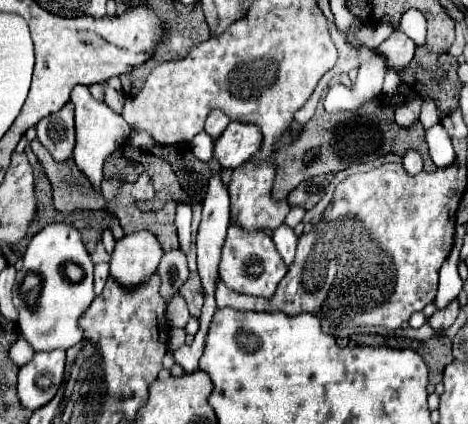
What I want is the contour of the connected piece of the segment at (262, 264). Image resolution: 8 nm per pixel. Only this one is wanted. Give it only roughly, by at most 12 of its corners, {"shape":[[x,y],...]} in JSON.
{"shape":[[228,228],[218,274],[272,298],[288,266],[266,232]]}

